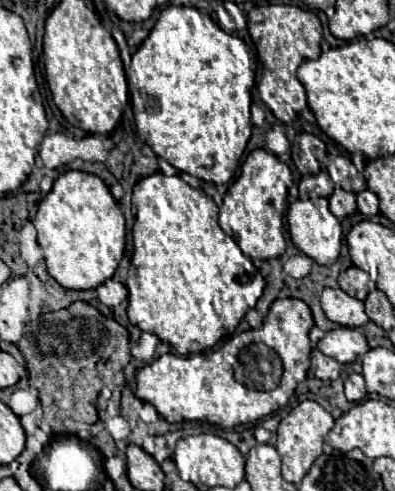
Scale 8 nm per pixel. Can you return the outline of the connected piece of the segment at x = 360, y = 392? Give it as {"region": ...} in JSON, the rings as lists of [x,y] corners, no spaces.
{"region":[[[351,373],[345,381],[345,397],[353,403],[363,401],[367,397],[367,389],[365,389],[365,379],[361,373]]]}

